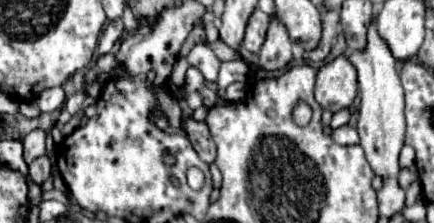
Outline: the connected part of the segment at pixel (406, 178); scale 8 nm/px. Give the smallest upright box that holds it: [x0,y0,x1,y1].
[398,167,418,189]

